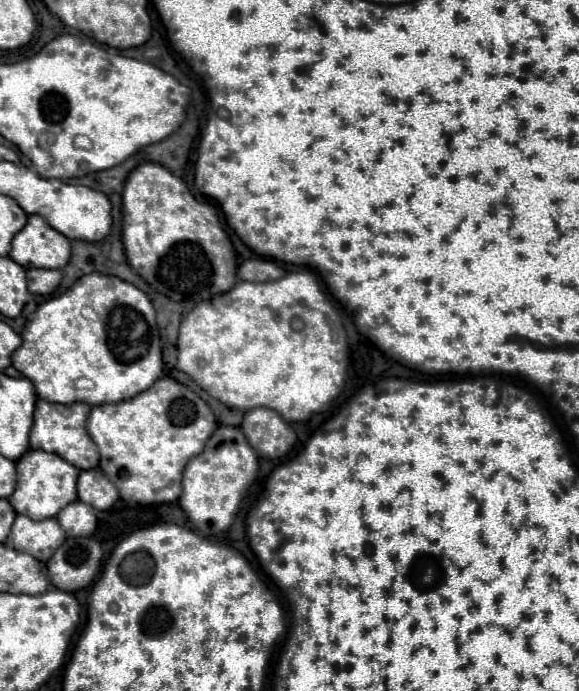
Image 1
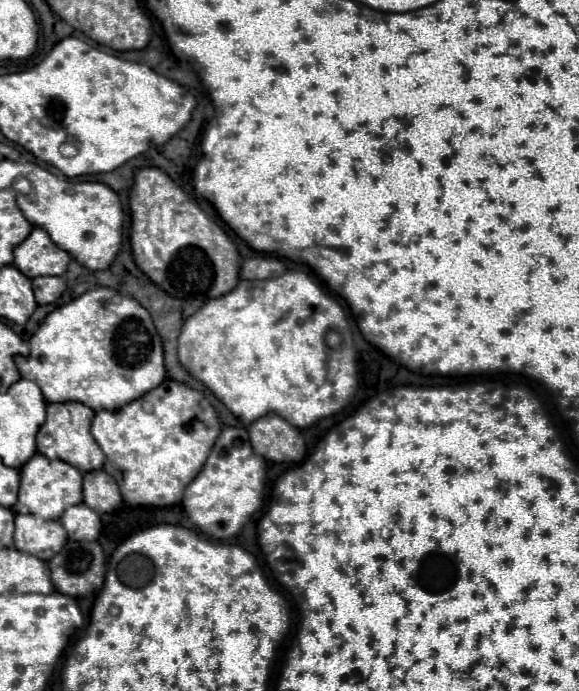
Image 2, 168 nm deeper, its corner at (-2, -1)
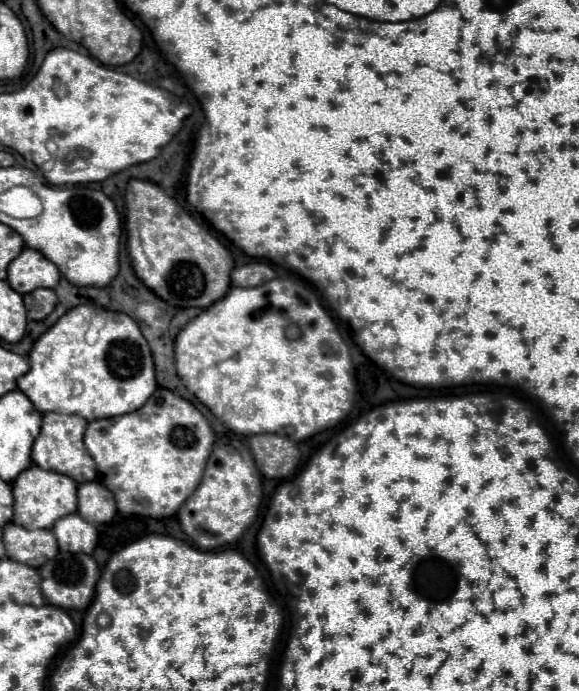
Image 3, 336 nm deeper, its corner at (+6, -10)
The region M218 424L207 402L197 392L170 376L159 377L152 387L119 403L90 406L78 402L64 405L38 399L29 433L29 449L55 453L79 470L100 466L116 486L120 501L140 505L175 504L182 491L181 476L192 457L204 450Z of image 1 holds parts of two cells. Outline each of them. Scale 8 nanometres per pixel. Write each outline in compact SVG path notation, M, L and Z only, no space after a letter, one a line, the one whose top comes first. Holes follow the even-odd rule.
M170 376L159 377L152 387L119 403L91 406L86 429L100 454L99 466L116 486L120 501L140 505L175 504L182 491L181 476L192 457L204 450L218 424L207 402L197 392Z
M38 399L35 405L33 425L29 433L29 449L55 453L79 470L99 466L100 454L86 429L91 406L78 402L64 405Z

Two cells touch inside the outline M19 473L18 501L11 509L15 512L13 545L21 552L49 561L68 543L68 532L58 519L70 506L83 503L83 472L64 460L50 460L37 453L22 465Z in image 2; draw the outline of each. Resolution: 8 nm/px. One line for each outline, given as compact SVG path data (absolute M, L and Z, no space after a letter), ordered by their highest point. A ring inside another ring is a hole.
M37 453L19 469L20 487L18 501L12 507L15 513L31 514L39 520L58 520L62 514L75 504L83 503L83 472L64 460L50 460Z
M15 513L13 545L26 554L49 561L68 543L68 532L58 520L39 520L31 514Z

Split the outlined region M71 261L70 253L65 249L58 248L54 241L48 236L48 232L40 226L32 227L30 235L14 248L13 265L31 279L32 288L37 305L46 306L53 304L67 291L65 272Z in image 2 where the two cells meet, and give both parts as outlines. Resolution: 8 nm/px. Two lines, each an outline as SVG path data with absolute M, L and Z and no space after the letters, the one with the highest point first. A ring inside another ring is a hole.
M40 226L32 227L30 235L14 248L13 265L29 279L37 276L63 277L70 261L70 253L58 248Z
M37 276L31 279L32 288L37 305L53 304L67 291L65 277Z

